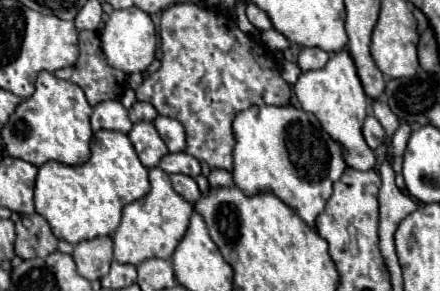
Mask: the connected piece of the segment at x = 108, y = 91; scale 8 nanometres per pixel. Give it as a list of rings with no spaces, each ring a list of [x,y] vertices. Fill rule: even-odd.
[[[91,30],[79,32],[79,52],[79,60],[73,66],[57,70],[55,76],[81,86],[91,106],[103,100],[119,100],[127,86],[127,74],[113,70],[101,58],[99,34]]]

